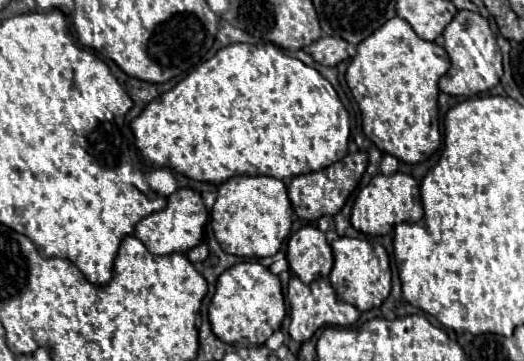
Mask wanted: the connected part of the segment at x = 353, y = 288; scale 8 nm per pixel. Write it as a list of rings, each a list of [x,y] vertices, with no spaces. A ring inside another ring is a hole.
[[[340,237],[332,241],[334,267],[330,271],[330,283],[338,293],[340,301],[354,305],[358,311],[368,311],[380,307],[390,293],[390,259],[380,243],[370,243],[366,239]]]

